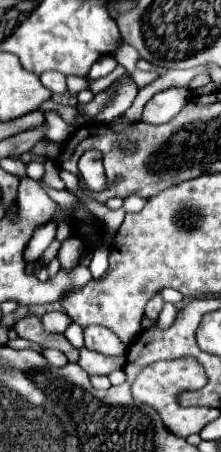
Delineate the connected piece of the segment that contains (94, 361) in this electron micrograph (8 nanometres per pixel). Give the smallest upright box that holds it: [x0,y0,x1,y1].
[79,349,125,375]

